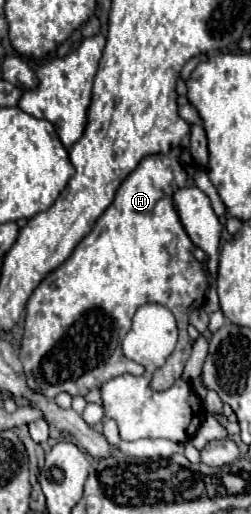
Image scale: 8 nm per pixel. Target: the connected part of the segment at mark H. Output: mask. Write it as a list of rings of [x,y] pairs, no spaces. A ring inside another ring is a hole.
[[[184,146],[174,148],[168,154],[150,154],[144,156],[138,168],[120,184],[114,202],[110,208],[96,220],[92,232],[74,248],[70,258],[52,270],[40,286],[32,292],[26,310],[26,326],[20,348],[20,358],[30,382],[30,388],[42,390],[46,398],[54,398],[60,392],[68,392],[72,396],[84,396],[92,384],[106,382],[122,372],[142,374],[144,368],[132,360],[126,360],[122,350],[118,348],[124,334],[130,330],[130,322],[134,312],[146,302],[158,302],[168,306],[174,312],[174,318],[180,328],[180,338],[176,350],[168,356],[166,364],[154,370],[152,386],[154,390],[166,390],[182,376],[184,362],[192,352],[188,328],[188,316],[192,310],[200,308],[206,300],[208,276],[204,266],[194,258],[194,242],[184,232],[184,226],[174,208],[172,194],[176,188],[192,186],[194,180],[194,160],[190,158]],[[102,368],[100,380],[96,382],[94,374]]]

